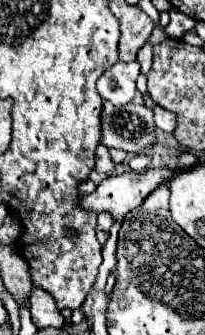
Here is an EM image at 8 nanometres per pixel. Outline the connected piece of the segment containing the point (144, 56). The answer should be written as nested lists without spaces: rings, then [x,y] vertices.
[[[147,42],[147,44],[139,50],[137,60],[141,62],[141,74],[149,74],[151,64],[153,64],[153,44],[151,44],[151,42]]]

